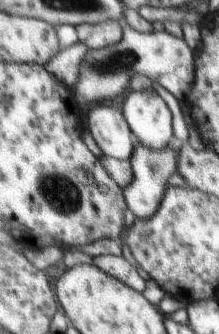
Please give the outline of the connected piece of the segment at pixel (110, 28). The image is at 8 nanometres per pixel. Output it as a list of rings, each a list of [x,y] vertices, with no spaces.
[[[116,21],[77,24],[75,29],[79,41],[84,41],[90,49],[106,49],[120,44],[124,38],[122,23]]]

